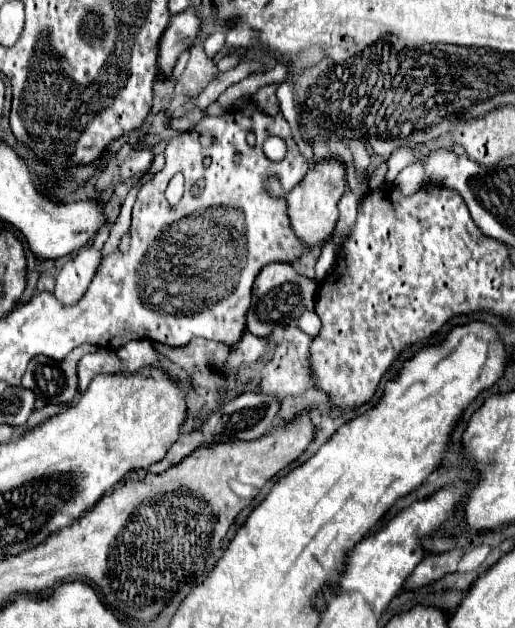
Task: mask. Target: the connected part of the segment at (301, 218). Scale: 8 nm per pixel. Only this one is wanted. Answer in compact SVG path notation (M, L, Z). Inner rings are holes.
M334 159L322 161L314 169L310 169L306 173L306 177L290 193L285 193L281 189L275 176L269 178L266 182L266 189L270 195L284 198L288 203L290 225L292 225L296 237L302 239L302 245L306 245L308 249L318 247L332 237L332 231L334 231L336 221L338 221L338 201L344 193L344 187L346 187L344 165L340 161L334 161Z

